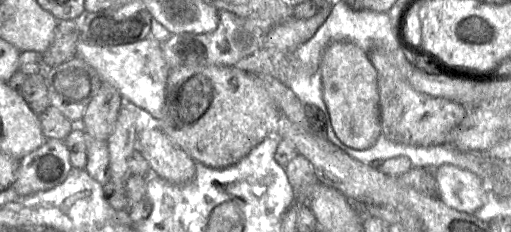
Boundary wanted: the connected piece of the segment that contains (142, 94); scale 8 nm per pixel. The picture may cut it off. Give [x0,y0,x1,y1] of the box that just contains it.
[76,36,172,121]

